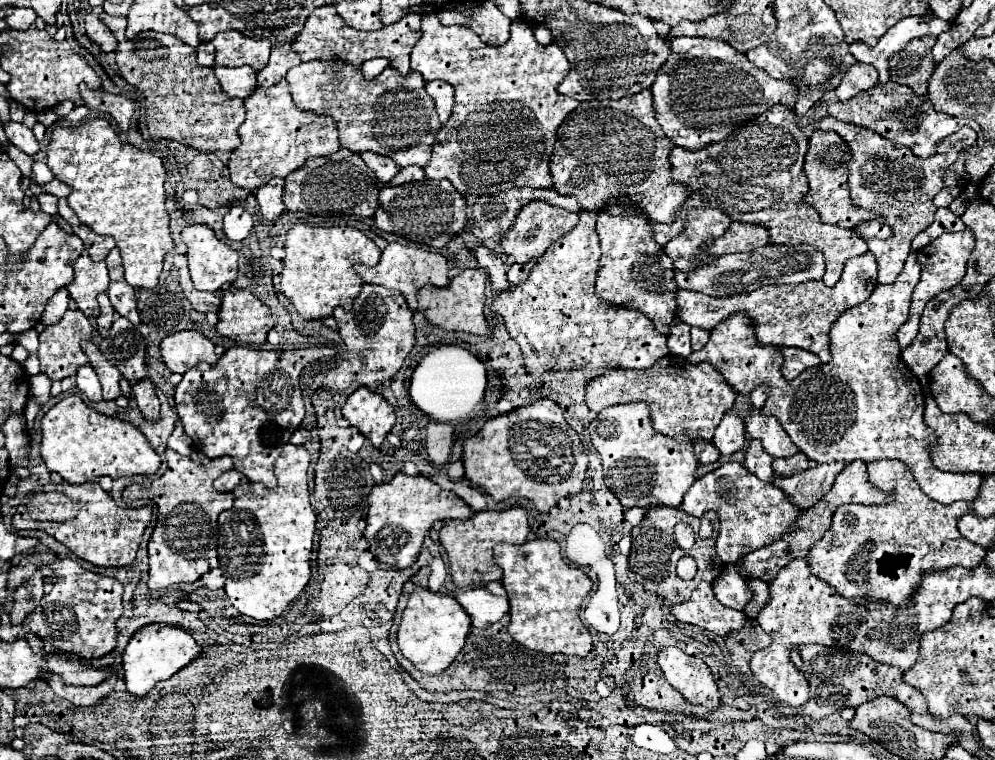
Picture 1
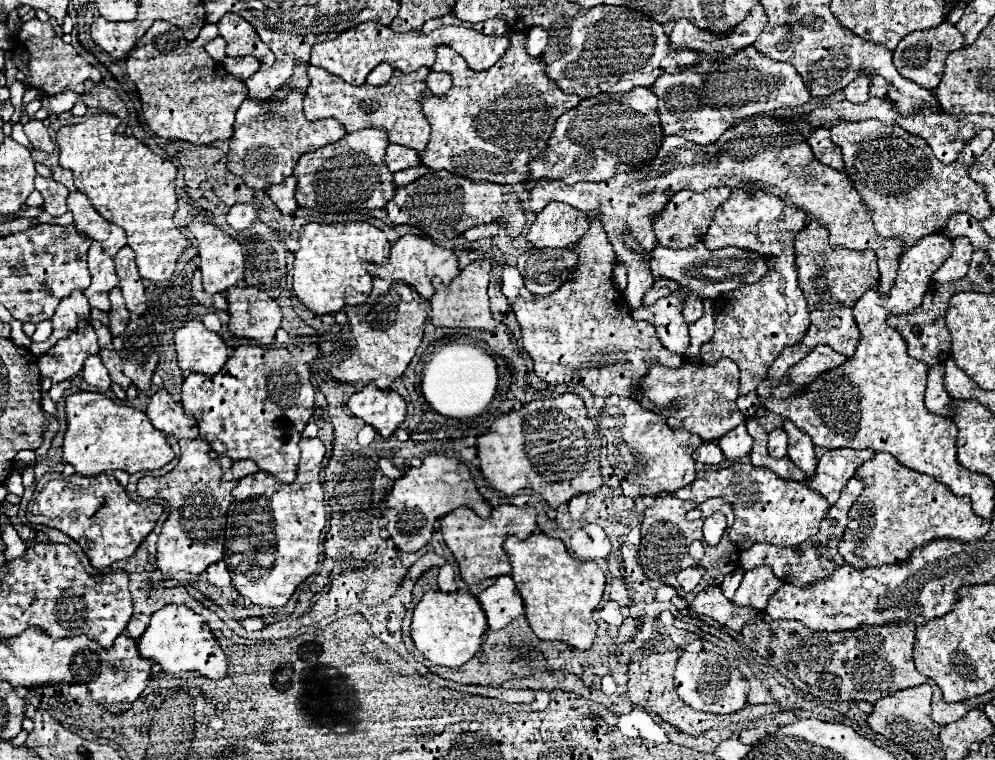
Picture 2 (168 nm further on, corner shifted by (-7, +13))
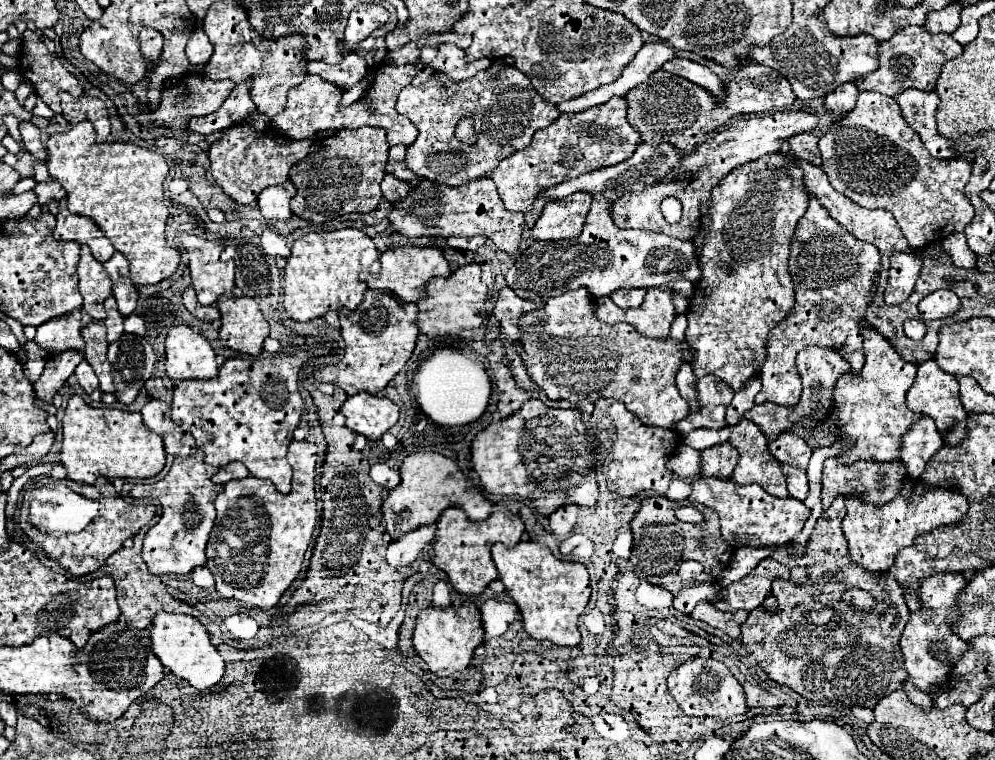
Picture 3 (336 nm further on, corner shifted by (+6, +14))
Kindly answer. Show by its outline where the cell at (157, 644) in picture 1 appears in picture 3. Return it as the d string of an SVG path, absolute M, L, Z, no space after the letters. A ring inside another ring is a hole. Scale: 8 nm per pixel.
M155 613L149 629L149 639L151 639L151 649L155 657L161 661L161 665L169 673L185 679L191 687L207 689L221 681L225 673L225 663L217 653L217 649L213 647L209 633L199 623L199 619L179 613Z

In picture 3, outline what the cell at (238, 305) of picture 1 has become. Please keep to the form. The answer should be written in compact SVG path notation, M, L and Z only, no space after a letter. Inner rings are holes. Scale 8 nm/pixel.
M219 297L217 309L221 313L221 343L247 355L259 355L269 335L269 323L257 301L253 297Z

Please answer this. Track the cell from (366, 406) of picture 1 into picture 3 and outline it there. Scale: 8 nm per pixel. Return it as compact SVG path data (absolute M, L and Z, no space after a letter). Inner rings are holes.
M369 393L347 397L339 411L345 415L345 425L351 431L373 441L381 439L381 435L391 429L399 419L399 407L391 399Z

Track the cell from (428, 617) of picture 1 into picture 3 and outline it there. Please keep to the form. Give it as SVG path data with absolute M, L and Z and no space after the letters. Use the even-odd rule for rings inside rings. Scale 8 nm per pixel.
M453 603L449 607L425 607L419 611L413 629L413 649L429 665L437 677L453 675L455 671L467 669L475 647L483 641L483 625L479 617L479 607L471 603Z

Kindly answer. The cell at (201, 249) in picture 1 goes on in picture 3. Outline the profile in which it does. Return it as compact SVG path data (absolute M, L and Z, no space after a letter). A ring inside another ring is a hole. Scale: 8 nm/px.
M181 233L181 247L189 253L189 269L191 281L197 291L197 299L201 305L215 303L221 295L231 297L233 293L233 275L235 263L233 259L221 261L219 255L223 251L221 243L197 239L195 235Z

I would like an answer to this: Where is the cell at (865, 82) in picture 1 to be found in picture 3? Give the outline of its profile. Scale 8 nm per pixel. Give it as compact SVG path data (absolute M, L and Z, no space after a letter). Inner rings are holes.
M855 83L851 85L839 85L839 89L825 95L825 109L833 113L847 113L855 107L859 89Z

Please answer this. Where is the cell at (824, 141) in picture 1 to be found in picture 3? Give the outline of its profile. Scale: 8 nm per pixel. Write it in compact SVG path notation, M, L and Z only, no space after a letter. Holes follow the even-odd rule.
M799 133L795 137L789 139L789 147L791 147L791 153L793 157L797 159L803 159L803 161L809 161L817 167L821 167L821 153L817 149L817 137L811 135L811 133Z

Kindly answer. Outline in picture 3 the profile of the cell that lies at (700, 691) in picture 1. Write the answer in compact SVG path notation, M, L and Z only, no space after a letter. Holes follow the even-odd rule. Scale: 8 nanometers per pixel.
M693 657L673 669L667 677L669 691L677 705L683 709L687 715L697 715L697 717L719 717L727 719L731 715L743 715L747 711L745 705L745 693L739 681L731 675L731 671L717 659L703 659L703 657Z

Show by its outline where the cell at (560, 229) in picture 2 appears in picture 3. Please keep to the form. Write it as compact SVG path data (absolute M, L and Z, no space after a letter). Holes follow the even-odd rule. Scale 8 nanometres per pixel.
M573 193L567 201L549 201L533 225L531 237L539 241L575 239L583 229L589 205L589 193Z

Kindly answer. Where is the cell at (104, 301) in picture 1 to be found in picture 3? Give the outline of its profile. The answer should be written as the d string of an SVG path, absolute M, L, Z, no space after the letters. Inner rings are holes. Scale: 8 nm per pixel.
M107 297L105 303L103 303L103 307L107 311L107 319L103 321L105 327L107 327L107 341L115 341L123 333L123 315L117 311L115 297Z

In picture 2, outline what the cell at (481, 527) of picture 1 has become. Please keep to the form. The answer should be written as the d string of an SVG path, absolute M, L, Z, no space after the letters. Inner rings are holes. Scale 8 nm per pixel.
M502 504L494 508L490 518L484 520L470 508L460 506L448 516L444 516L440 524L442 524L442 538L458 562L460 578L466 584L478 584L480 580L486 580L486 578L498 578L498 576L510 574L510 562L502 550L502 544L508 536L518 536L520 540L526 540L530 534L534 534L536 510L530 506L518 508L512 504Z

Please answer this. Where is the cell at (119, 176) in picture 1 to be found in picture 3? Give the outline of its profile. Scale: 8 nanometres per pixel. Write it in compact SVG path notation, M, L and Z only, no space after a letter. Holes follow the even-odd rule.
M81 121L65 133L53 133L47 139L47 151L49 175L55 177L67 191L67 207L79 215L91 217L99 225L113 247L129 261L131 281L135 285L159 283L161 279L175 273L179 265L179 249L167 247L165 241L165 221L169 211L163 203L163 179L167 177L169 165L159 153L137 147L133 143L97 143L91 121Z

